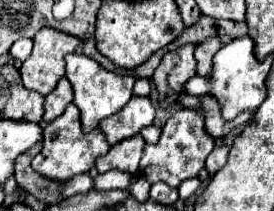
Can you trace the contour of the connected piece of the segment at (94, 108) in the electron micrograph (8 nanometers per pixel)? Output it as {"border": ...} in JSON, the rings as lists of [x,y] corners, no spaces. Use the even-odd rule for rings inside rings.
{"border":[[[69,53],[69,57],[65,57],[67,61],[67,73],[65,77],[69,79],[71,87],[73,87],[73,103],[79,107],[81,111],[81,125],[87,131],[93,131],[101,119],[117,113],[133,95],[133,85],[137,81],[135,75],[119,75],[119,73],[111,73],[107,69],[103,69],[97,61],[93,61],[91,57],[83,55],[83,53]]]}

